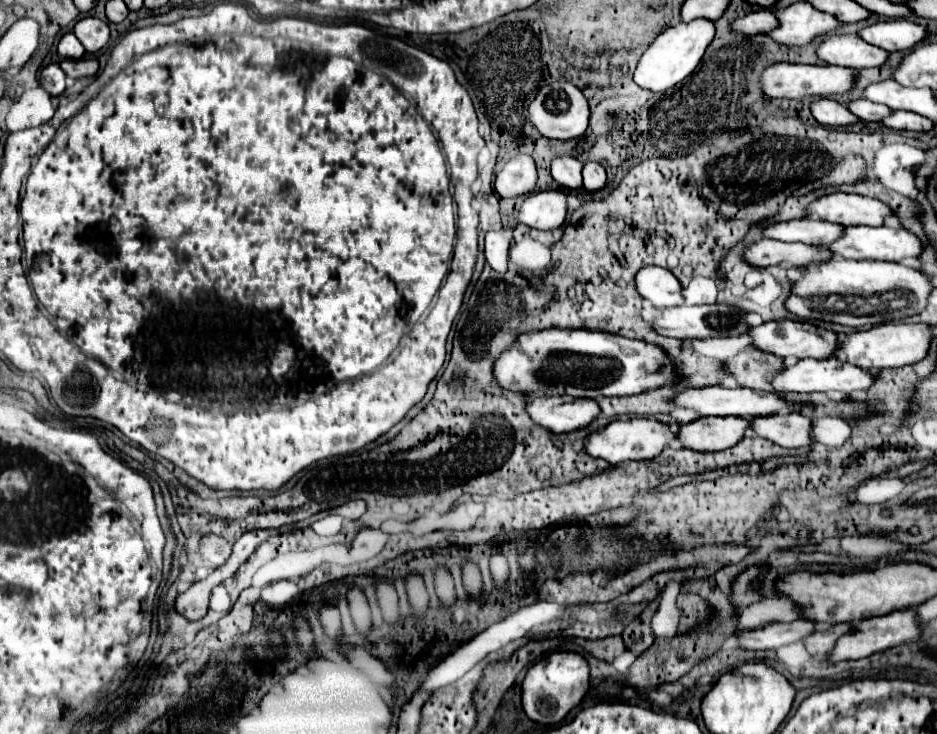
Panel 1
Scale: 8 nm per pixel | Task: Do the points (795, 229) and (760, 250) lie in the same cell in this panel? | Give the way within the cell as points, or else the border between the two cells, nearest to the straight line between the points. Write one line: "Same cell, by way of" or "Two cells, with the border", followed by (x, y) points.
Two cells, with the border (763, 236), (774, 240), (781, 240), (782, 242), (787, 243), (804, 243), (809, 245), (820, 245)

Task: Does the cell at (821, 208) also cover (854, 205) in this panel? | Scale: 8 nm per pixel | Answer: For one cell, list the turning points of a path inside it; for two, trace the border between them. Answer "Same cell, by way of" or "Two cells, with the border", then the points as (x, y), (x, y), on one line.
Same cell, by way of (838, 208)

